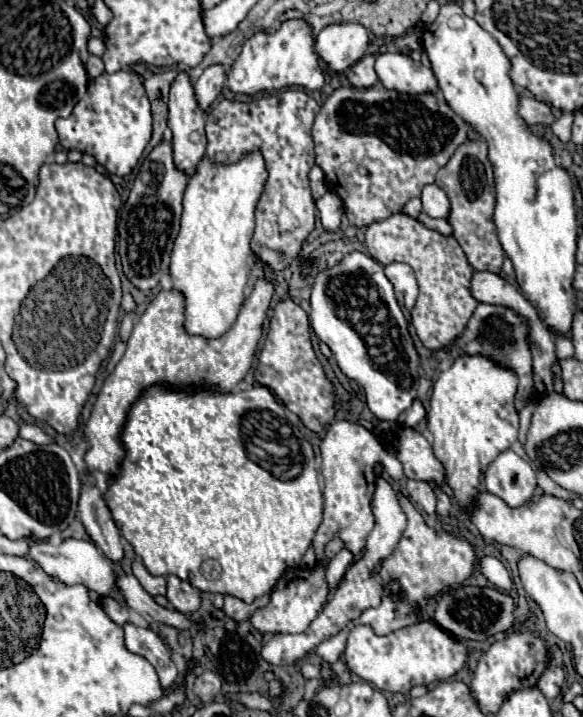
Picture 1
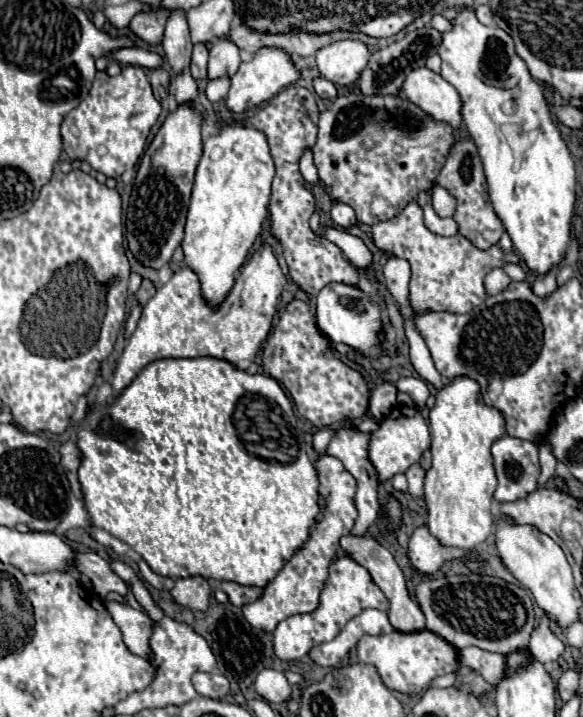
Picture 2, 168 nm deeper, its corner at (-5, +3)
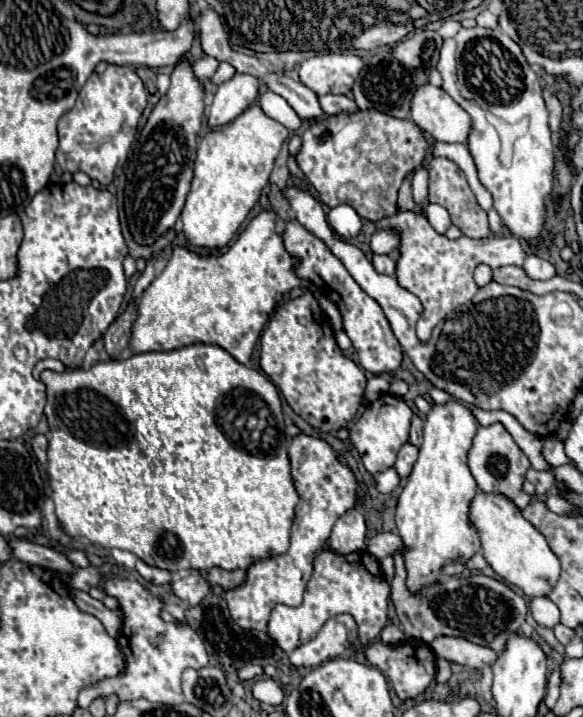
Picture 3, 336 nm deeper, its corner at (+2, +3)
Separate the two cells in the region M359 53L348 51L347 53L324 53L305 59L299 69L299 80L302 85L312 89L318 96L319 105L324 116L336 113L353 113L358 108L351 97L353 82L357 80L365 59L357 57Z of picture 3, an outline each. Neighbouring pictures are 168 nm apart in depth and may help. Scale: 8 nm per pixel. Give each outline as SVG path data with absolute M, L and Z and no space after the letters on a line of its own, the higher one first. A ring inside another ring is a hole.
M348 51L347 53L323 52L323 55L316 54L315 57L309 57L298 66L300 83L308 89L312 89L317 96L326 93L351 95L353 82L357 80L365 62L365 59L359 59L357 55L359 53L355 51Z
M326 93L319 95L318 101L324 116L341 112L353 113L358 108L351 95Z

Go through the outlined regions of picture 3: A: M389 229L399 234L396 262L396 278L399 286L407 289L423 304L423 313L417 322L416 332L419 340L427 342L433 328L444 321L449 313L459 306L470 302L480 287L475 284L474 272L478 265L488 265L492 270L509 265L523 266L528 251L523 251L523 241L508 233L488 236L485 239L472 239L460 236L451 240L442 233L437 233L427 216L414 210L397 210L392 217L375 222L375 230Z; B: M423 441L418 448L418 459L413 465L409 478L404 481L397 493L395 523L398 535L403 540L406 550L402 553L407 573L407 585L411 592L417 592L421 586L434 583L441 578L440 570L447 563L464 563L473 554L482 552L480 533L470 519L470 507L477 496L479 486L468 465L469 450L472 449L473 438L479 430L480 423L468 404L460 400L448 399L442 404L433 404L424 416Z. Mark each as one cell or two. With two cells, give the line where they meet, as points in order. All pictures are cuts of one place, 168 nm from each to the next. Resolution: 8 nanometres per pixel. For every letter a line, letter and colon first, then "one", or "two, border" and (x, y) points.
A: one
B: one

